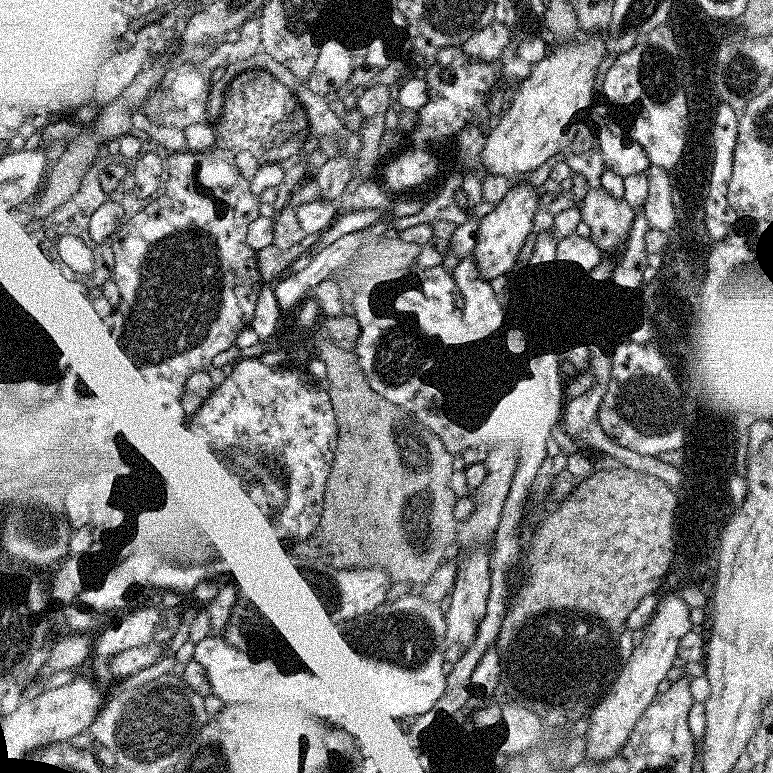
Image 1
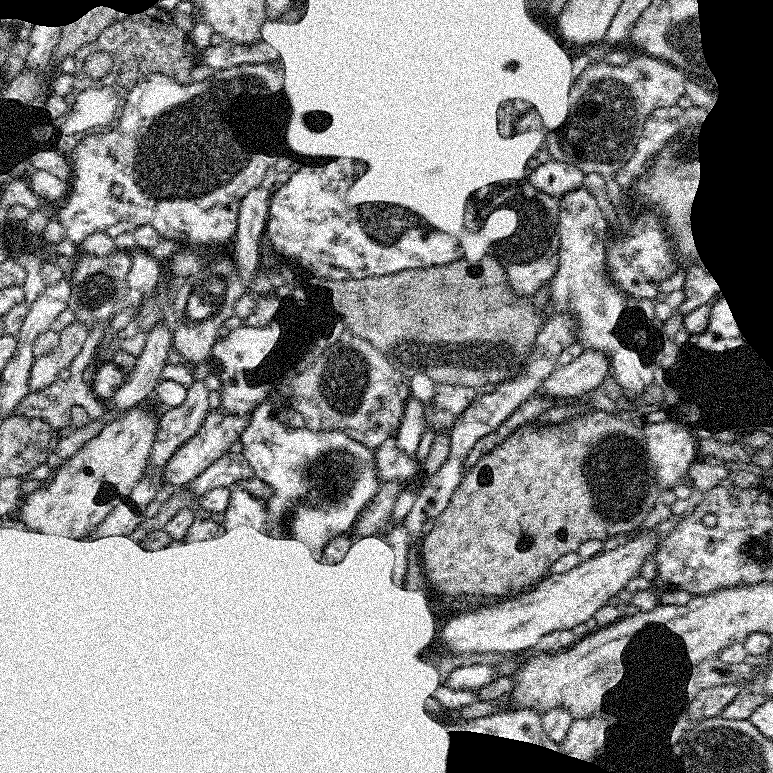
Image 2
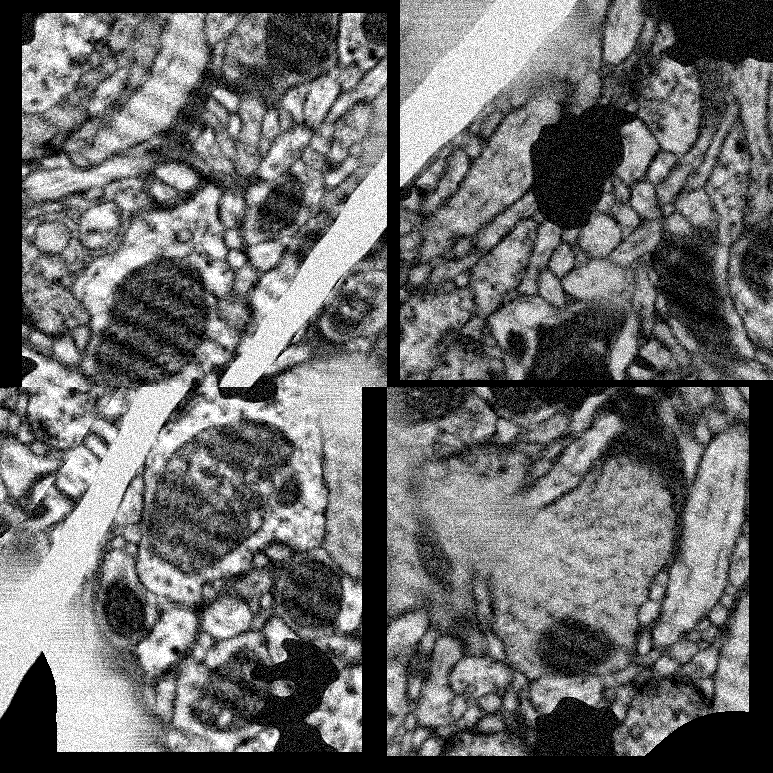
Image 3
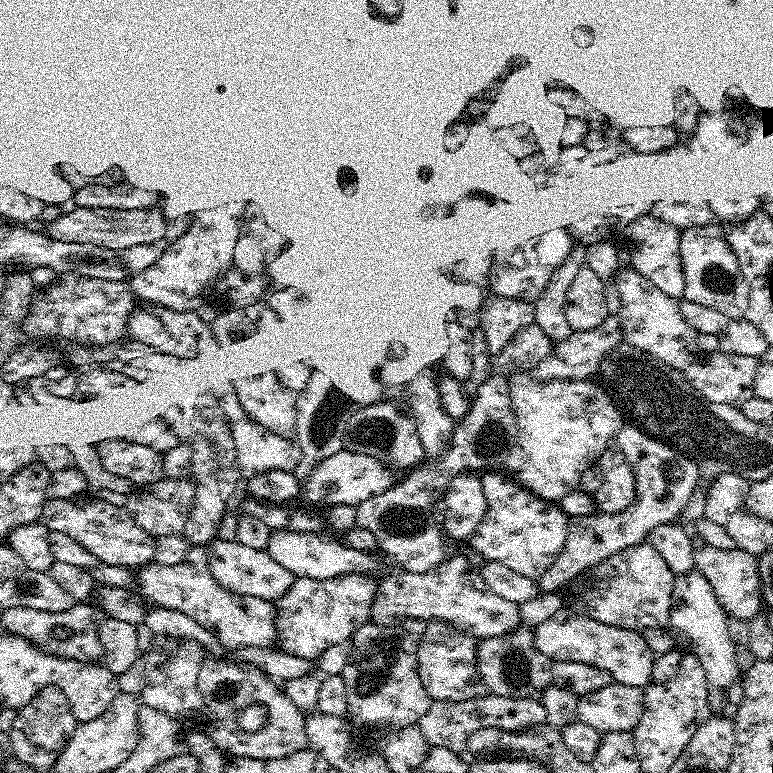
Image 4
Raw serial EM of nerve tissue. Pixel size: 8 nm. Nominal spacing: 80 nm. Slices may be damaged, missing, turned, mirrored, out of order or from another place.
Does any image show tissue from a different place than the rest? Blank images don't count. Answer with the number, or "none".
4

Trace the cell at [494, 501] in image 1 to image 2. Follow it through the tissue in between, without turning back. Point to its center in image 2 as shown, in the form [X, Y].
[583, 376]

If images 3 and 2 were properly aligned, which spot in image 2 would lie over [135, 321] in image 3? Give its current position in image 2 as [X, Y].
[193, 129]

